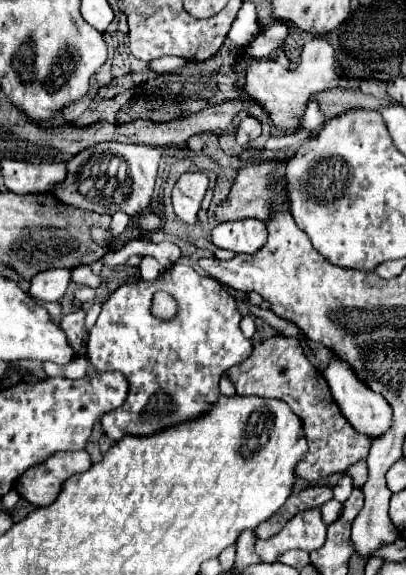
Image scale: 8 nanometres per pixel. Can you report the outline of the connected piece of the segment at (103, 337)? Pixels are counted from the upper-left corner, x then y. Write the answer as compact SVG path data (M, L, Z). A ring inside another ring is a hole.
M177 262L169 266L153 282L137 280L117 288L103 304L95 326L89 330L87 342L87 356L97 372L117 370L123 372L129 380L129 394L125 404L115 408L115 412L107 412L107 416L103 416L101 420L105 434L113 442L119 442L123 436L151 436L165 428L173 428L207 414L219 400L219 376L227 368L247 360L247 356L251 356L253 352L251 340L247 340L239 330L239 320L241 314L237 310L235 298L219 282L211 280L209 276L197 274L187 264ZM159 290L171 294L179 304L179 314L173 320L159 320L151 316L149 308L153 292Z

